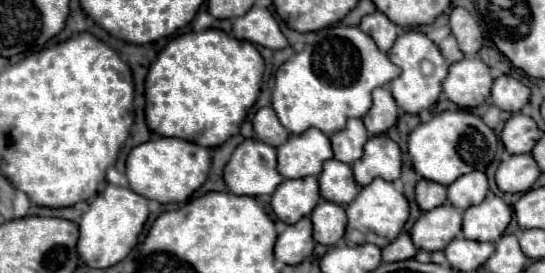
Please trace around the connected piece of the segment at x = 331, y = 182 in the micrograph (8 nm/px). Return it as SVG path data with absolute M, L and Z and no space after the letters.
M331 158L323 166L323 192L321 196L329 202L347 206L359 194L359 186L353 178L353 170L345 162Z

